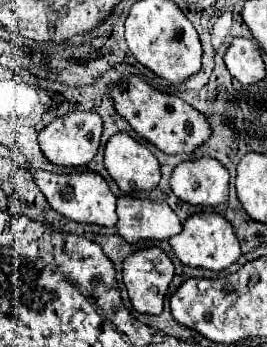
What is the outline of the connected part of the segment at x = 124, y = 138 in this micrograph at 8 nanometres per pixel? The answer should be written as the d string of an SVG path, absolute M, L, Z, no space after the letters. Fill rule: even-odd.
M116 133L108 139L104 165L122 191L152 191L160 181L158 159L128 133Z

